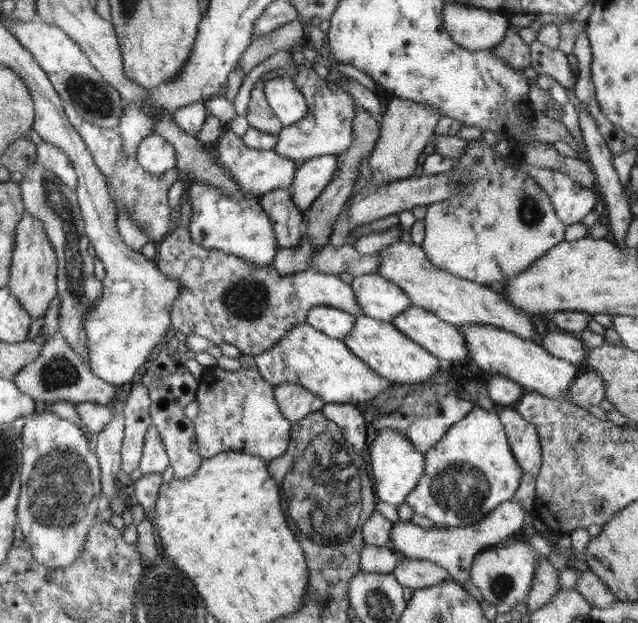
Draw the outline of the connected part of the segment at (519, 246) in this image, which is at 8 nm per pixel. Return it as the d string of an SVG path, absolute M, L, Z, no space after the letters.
M482 137L478 140L467 140L465 155L457 158L456 168L448 174L449 177L458 176L461 181L469 181L469 184L447 200L427 205L424 218L425 237L420 244L429 262L437 268L482 285L505 282L513 276L519 276L549 248L564 241L567 227L559 220L545 190L529 174L523 173L513 164L508 164L511 161L520 162L519 154L498 157L493 153L497 153L495 146L485 142Z

